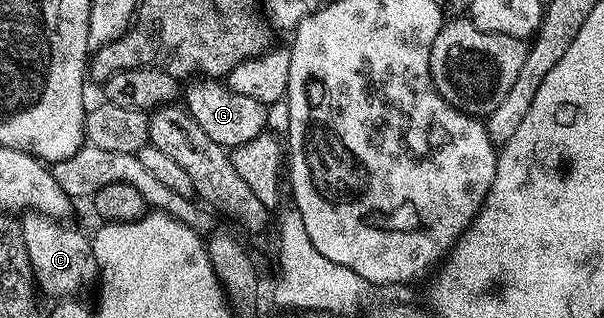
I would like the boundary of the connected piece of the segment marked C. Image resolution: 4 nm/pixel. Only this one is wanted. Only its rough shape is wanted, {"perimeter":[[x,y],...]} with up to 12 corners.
{"perimeter":[[20,216],[36,286],[81,287],[91,239],[64,218]]}

